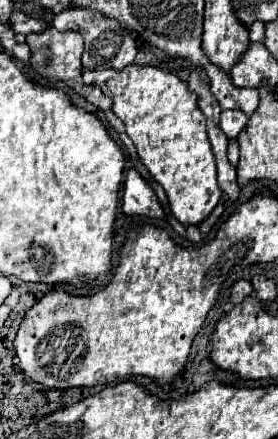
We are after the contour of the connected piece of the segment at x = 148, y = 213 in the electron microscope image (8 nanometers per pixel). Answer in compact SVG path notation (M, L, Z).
M131 169L127 173L123 185L123 213L129 217L149 217L149 219L163 219L163 207L157 201L155 191L147 185L147 181Z

